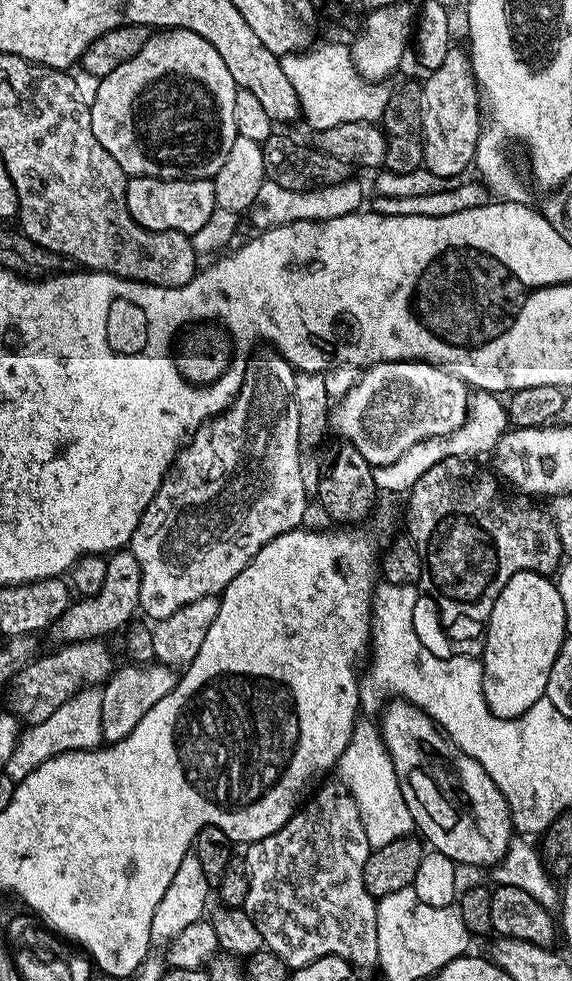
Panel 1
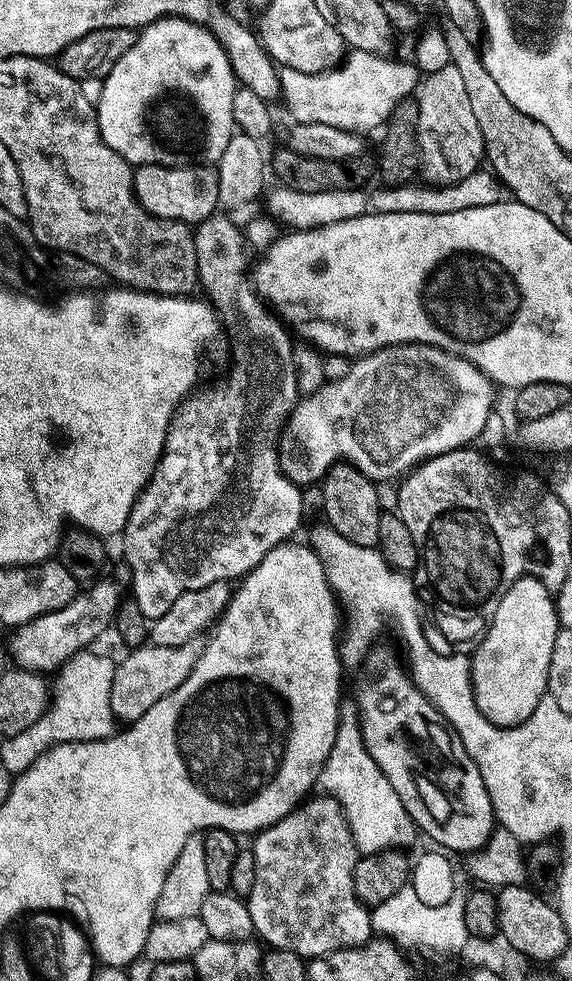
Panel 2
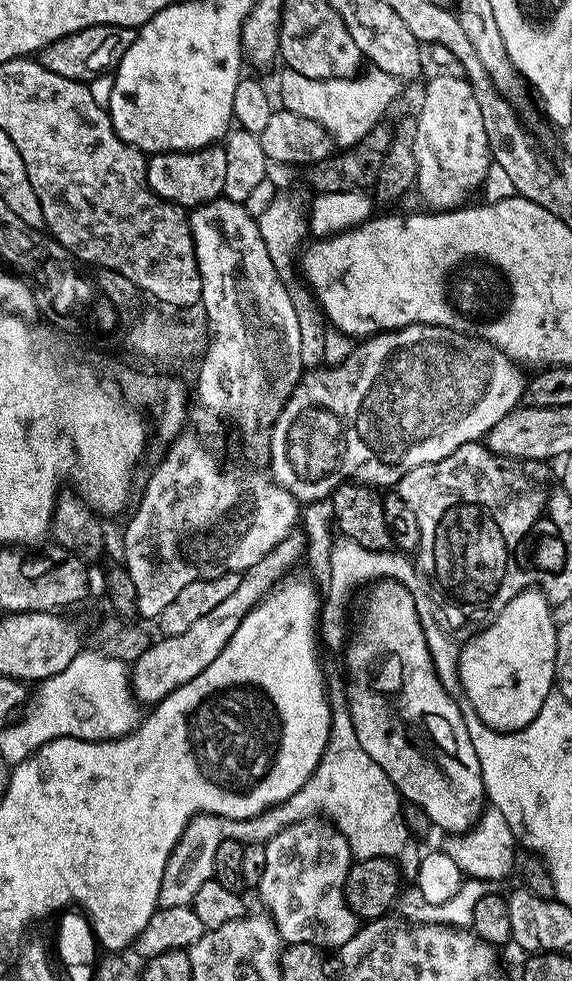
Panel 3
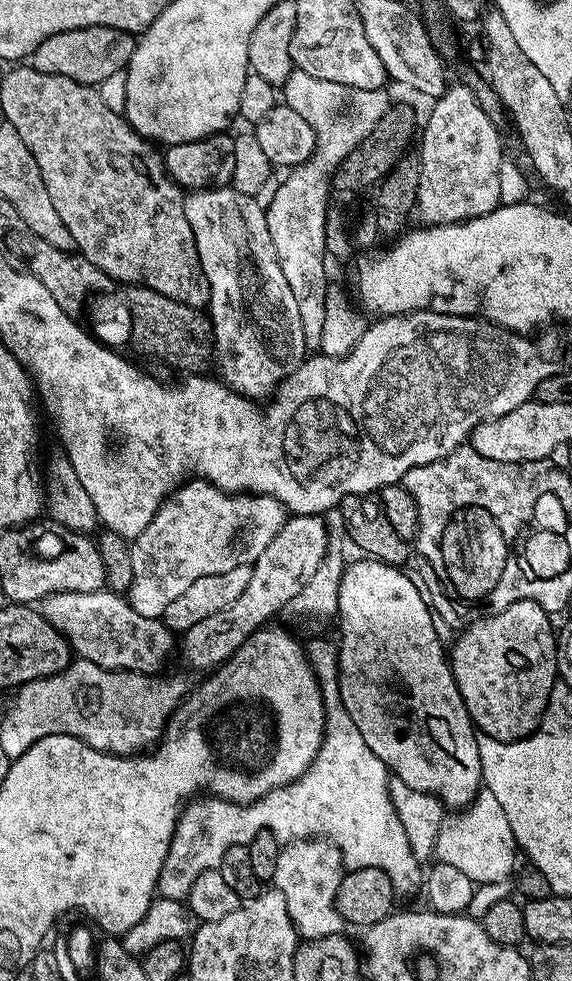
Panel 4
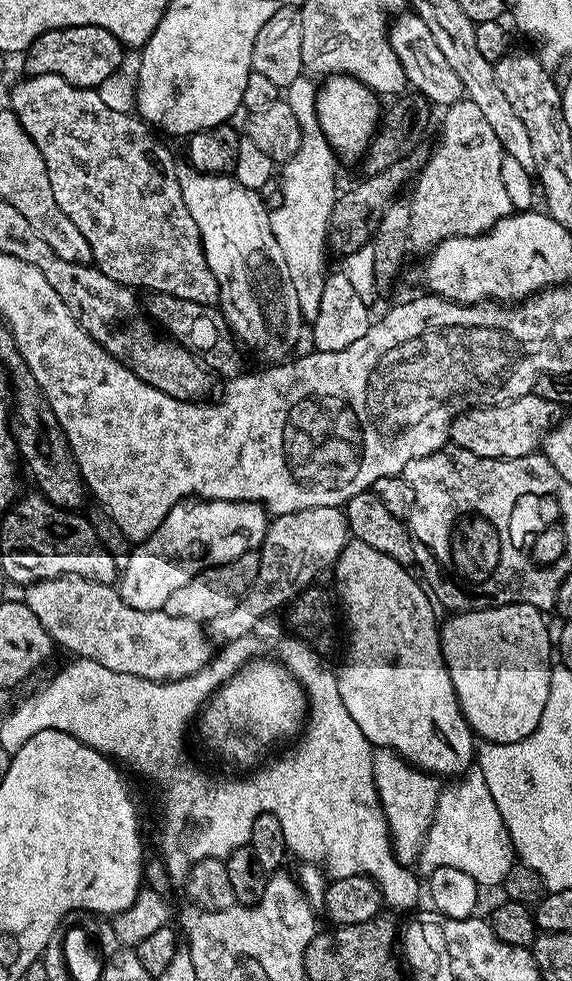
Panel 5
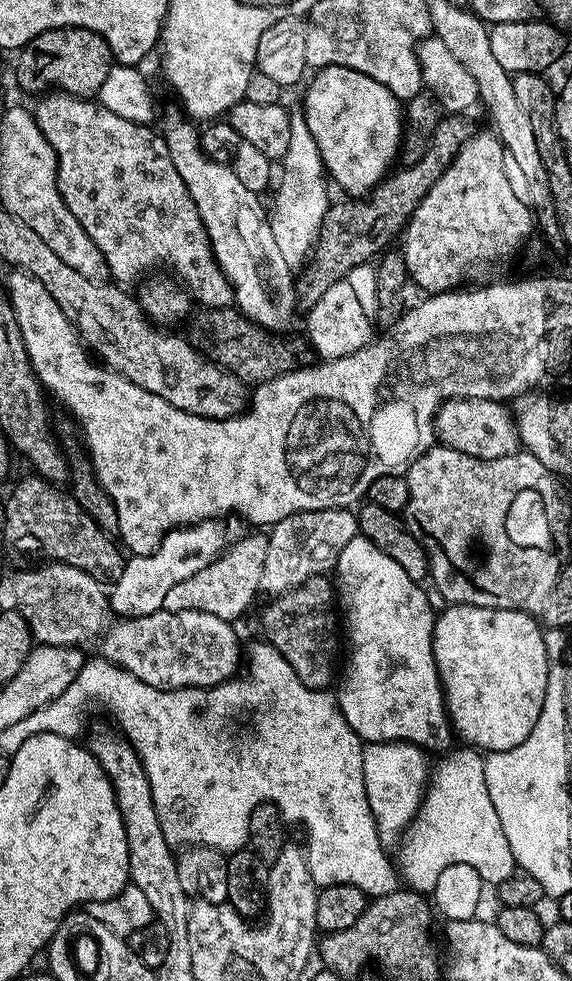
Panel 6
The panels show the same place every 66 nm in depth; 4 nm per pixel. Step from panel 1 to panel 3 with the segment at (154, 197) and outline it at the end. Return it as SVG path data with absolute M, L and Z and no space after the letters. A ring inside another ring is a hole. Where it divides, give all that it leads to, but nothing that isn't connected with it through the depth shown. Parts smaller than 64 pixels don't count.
M222 146L196 148L193 152L157 152L147 157L148 187L154 196L191 210L223 197L226 186L226 150Z

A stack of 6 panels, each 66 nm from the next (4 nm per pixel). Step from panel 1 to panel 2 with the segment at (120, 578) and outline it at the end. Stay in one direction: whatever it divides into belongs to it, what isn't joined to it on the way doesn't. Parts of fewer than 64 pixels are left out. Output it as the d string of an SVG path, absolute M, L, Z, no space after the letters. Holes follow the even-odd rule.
M97 579L91 586L85 587L88 589L85 592L83 589L69 604L62 606L62 610L42 614L15 629L11 633L9 650L7 649L15 667L41 674L52 674L63 668L71 656L77 656L81 650L91 649L95 645L92 643L107 628L109 631L113 627L122 599L119 586L112 580L104 579Z

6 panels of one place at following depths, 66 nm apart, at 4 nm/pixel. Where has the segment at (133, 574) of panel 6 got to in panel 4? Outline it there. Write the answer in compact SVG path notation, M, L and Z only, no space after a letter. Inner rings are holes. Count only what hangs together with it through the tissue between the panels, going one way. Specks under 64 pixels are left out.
M199 478L181 483L168 493L150 526L146 526L146 530L142 530L131 545L134 582L126 593L128 603L138 610L138 614L142 614L142 618L161 619L166 606L170 606L178 594L183 594L194 582L198 582L198 578L206 578L206 574L223 574L225 570L234 570L234 566L255 564L258 554L270 546L270 541L274 534L278 534L285 519L286 509L269 496L224 492Z

